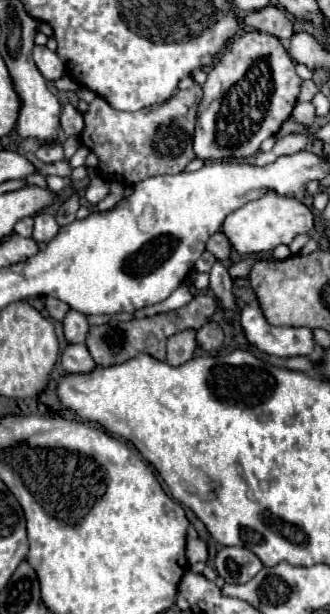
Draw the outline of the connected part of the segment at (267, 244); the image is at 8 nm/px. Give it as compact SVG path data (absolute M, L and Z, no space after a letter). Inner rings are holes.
M268 191L260 199L248 201L234 213L230 213L222 225L224 235L230 239L238 253L266 253L278 245L290 245L296 235L310 233L314 229L314 213L296 197L282 197L280 193Z

